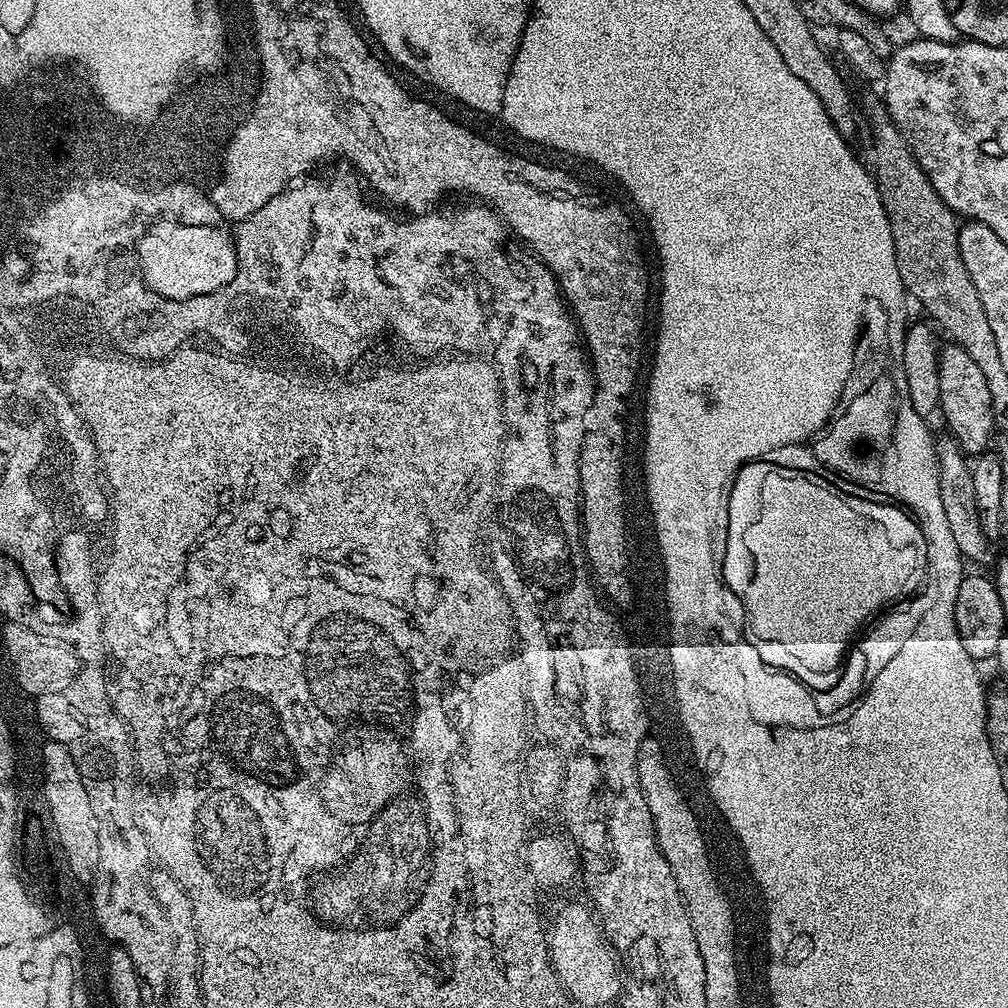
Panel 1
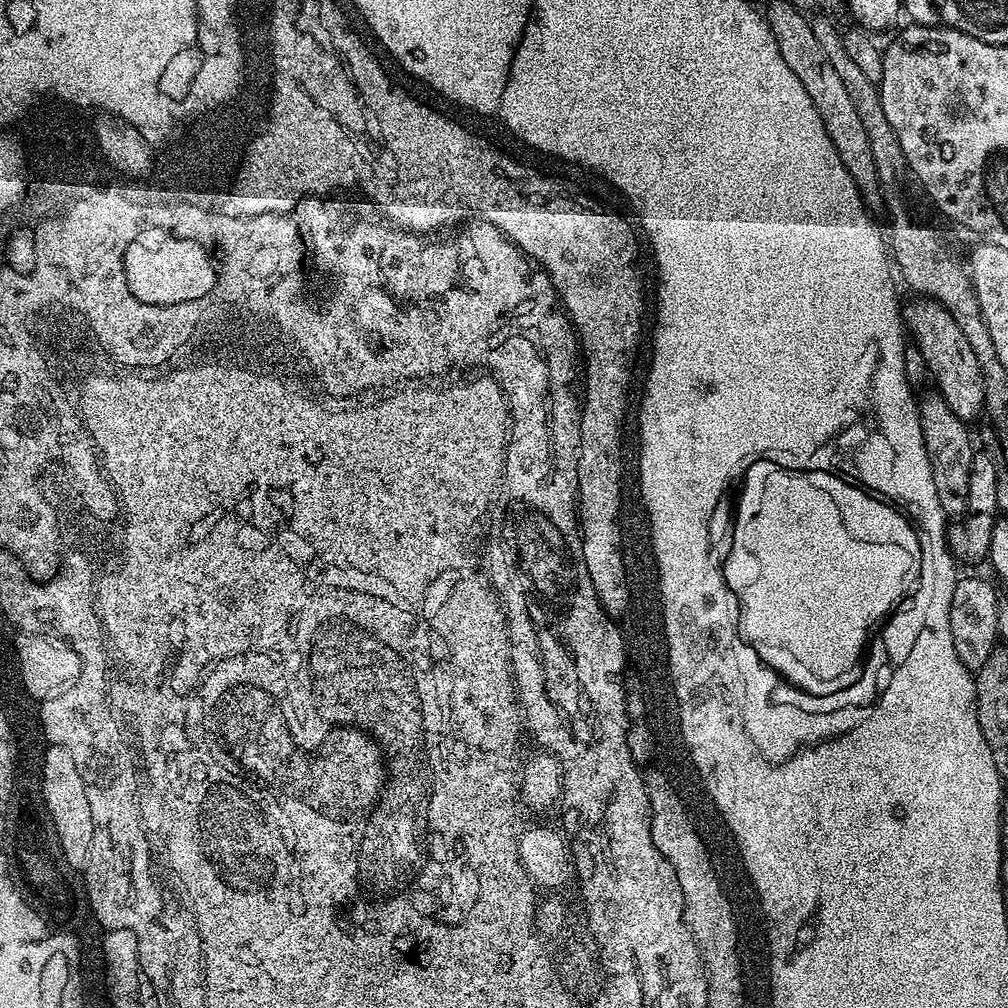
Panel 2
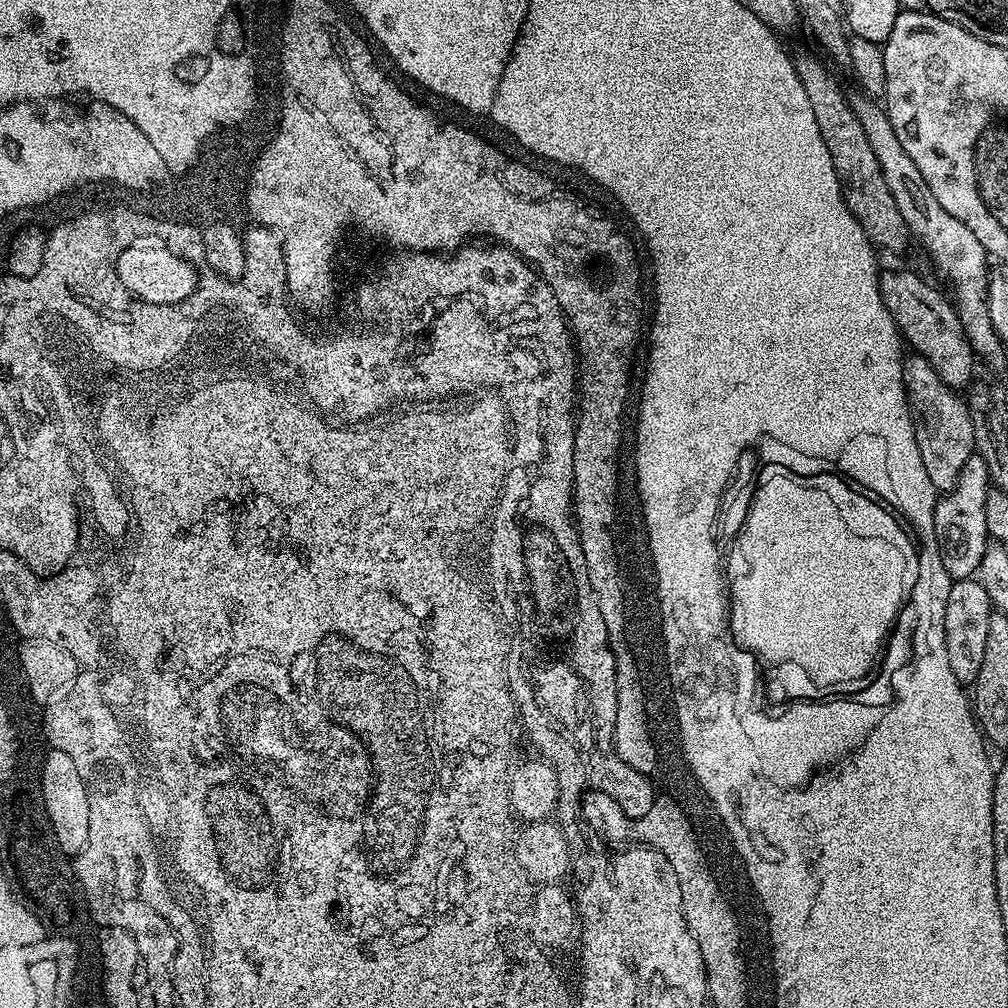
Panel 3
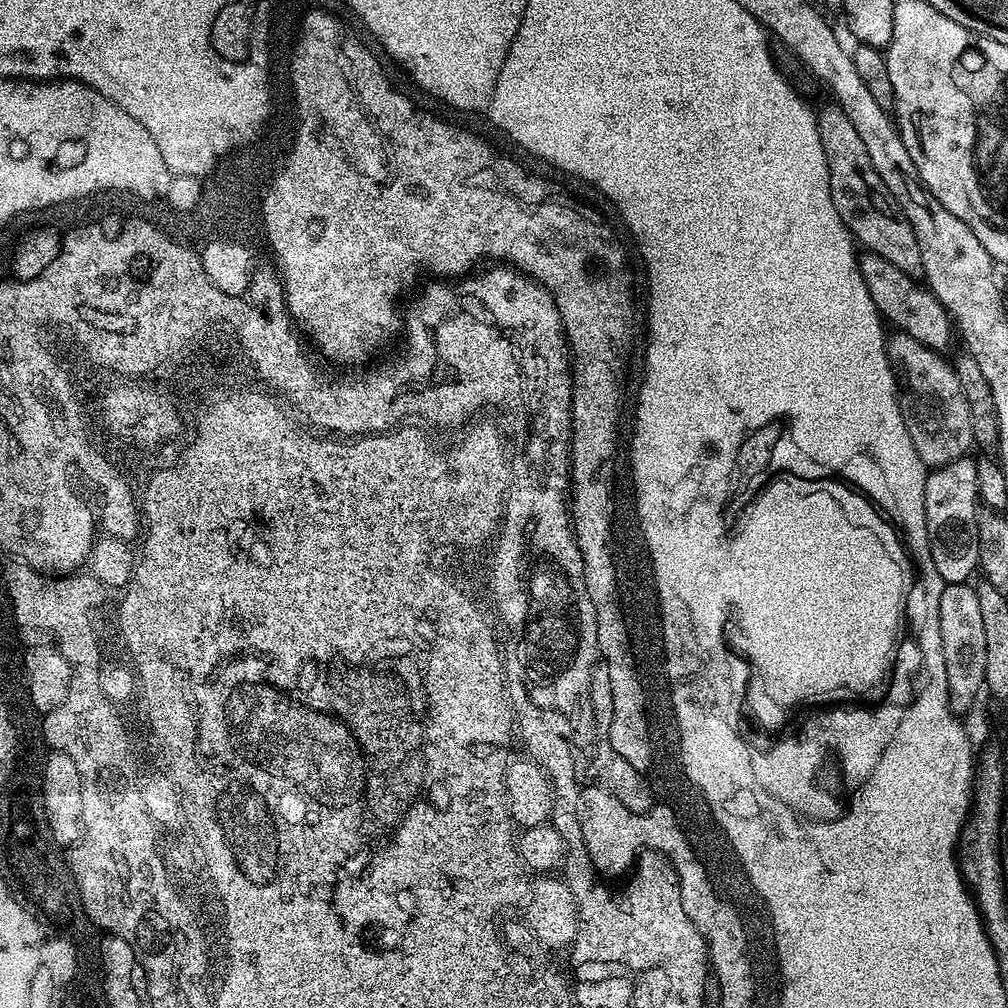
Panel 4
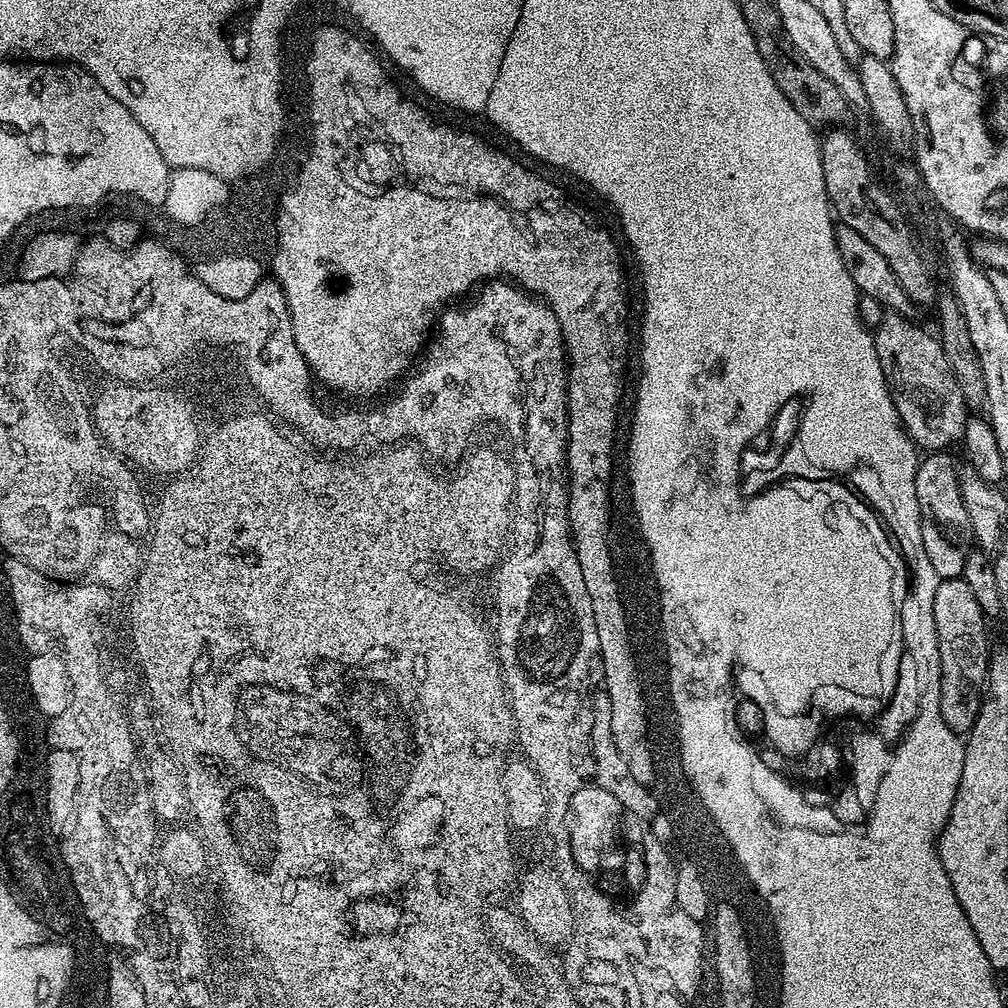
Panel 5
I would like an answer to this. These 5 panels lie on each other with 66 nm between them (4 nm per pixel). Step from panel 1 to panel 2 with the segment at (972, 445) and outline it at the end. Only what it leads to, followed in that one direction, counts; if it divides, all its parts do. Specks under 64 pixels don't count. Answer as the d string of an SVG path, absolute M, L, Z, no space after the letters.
M912 298L909 304L907 301L902 308L902 319L910 333L911 343L925 360L927 375L936 383L935 391L960 420L972 422L976 415L984 412L982 370L958 322L954 322L952 315L937 300L927 298Z

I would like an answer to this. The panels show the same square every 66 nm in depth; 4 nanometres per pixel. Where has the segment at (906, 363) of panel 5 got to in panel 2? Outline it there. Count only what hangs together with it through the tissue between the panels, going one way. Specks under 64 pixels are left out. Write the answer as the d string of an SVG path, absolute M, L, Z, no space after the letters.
M931 394L932 396L924 396L919 397L918 407L920 410L920 420L922 426L922 442L926 446L926 458L930 458L930 471L934 478L934 487L936 489L936 493L938 493L938 502L942 506L942 510L944 511L945 517L948 518L960 518L963 517L964 513L968 511L968 495L970 494L970 462L972 461L972 457L974 455L974 449L972 449L972 440L974 444L974 436L968 433L969 425L958 418L956 414L954 414L954 410L950 410L950 406L946 406L946 402L940 397L938 394Z

